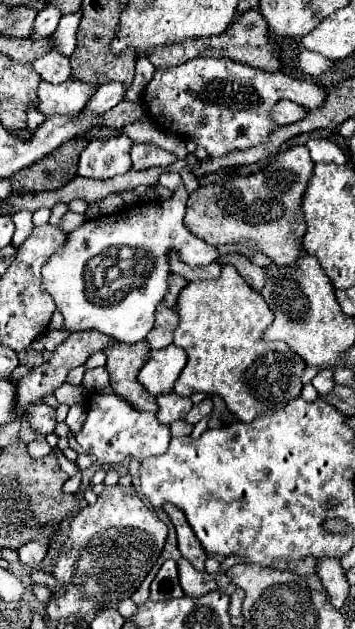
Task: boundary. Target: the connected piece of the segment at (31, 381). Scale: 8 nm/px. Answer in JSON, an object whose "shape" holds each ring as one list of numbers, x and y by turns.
{"shape":[[74,332,68,336,68,340,64,340,56,350,54,350,54,356,44,362,42,366,38,368,32,368,32,374,24,376,18,384,16,384,16,414,22,416,26,412,26,406,30,402,38,402,42,400,46,394,52,394,58,386,62,386,66,382,66,376,72,368,76,366,82,366,94,352,102,352,106,346,112,346,116,344,114,338,110,336,104,336,102,332]]}

